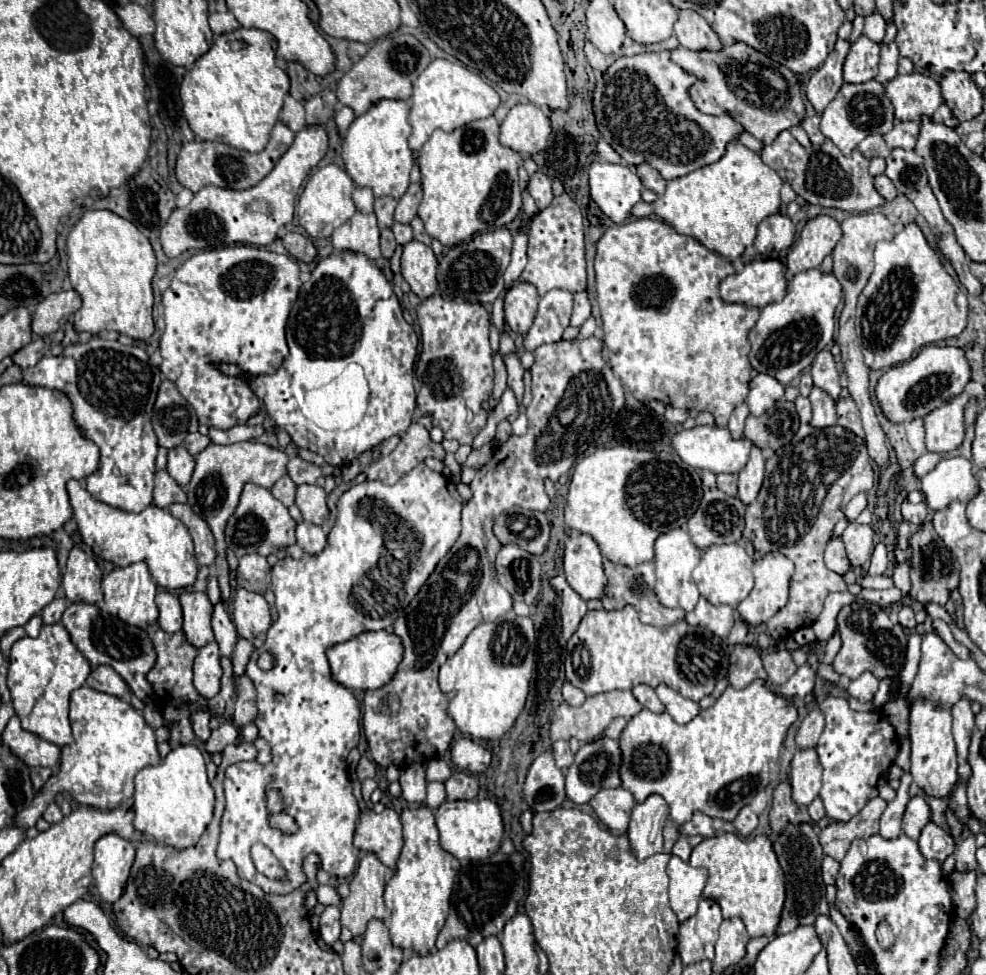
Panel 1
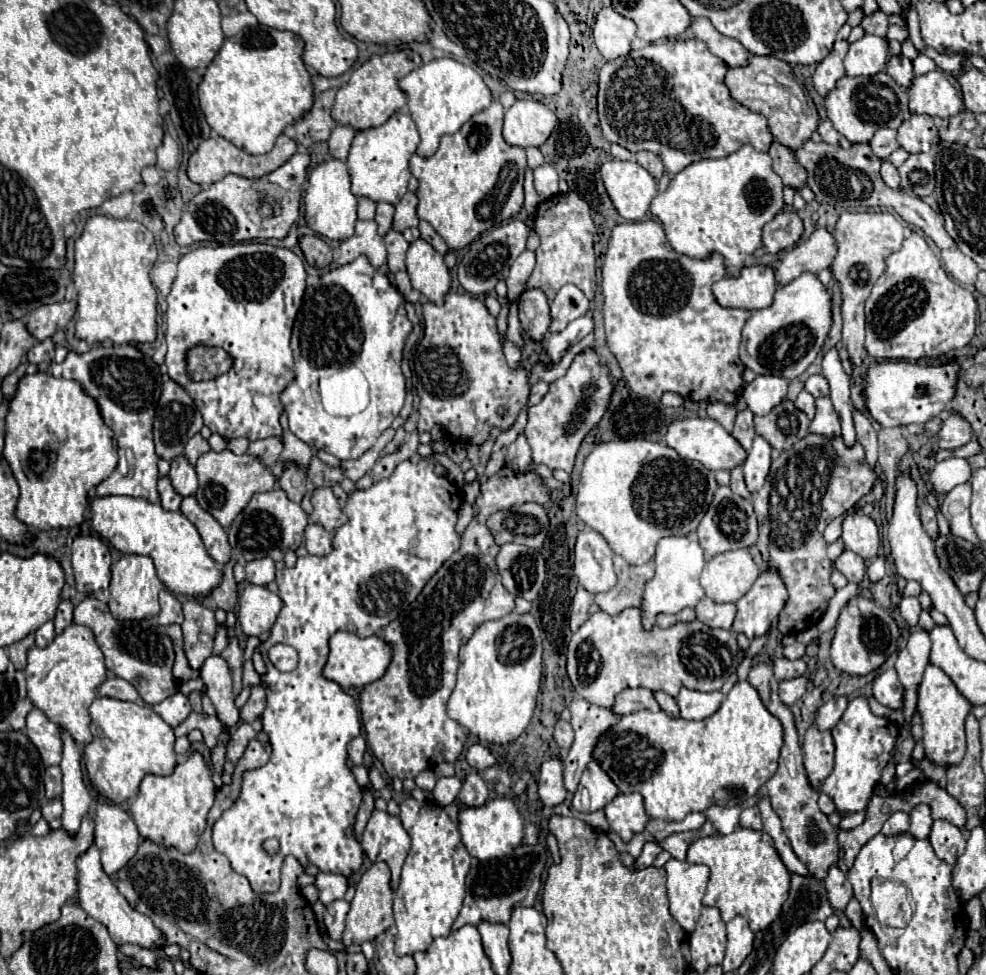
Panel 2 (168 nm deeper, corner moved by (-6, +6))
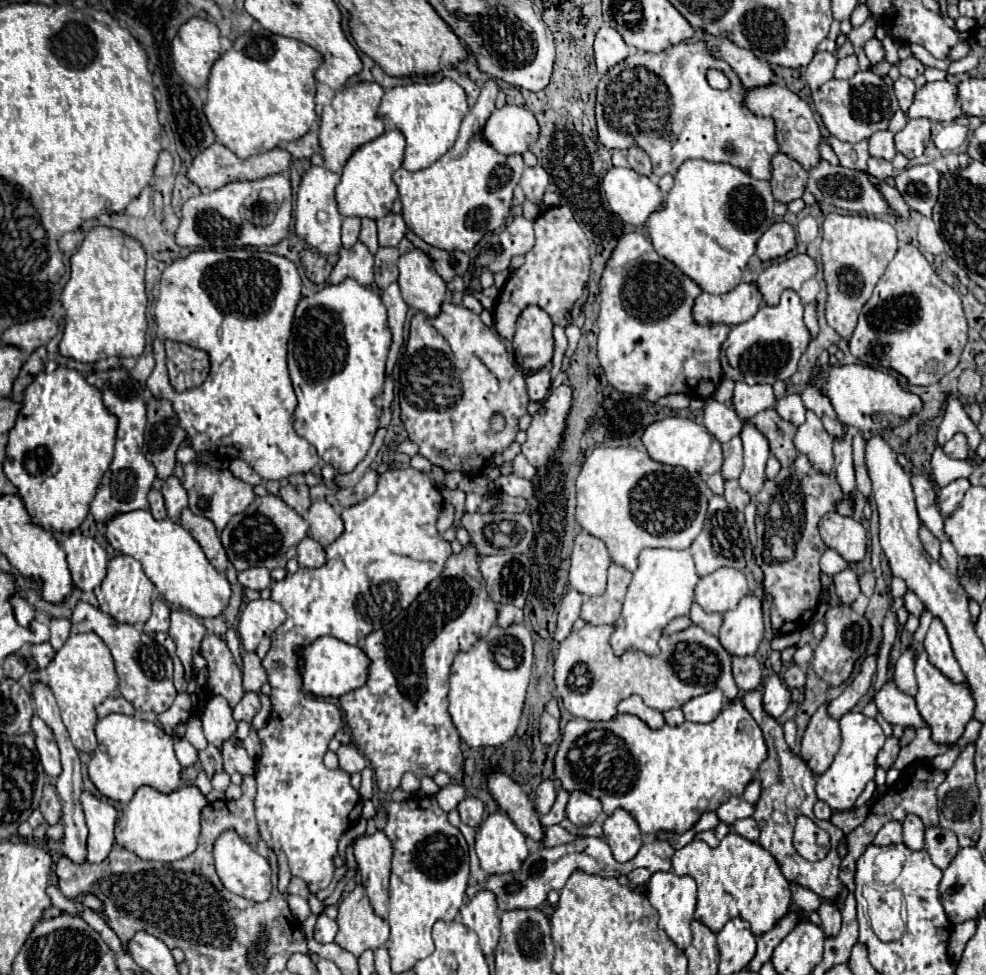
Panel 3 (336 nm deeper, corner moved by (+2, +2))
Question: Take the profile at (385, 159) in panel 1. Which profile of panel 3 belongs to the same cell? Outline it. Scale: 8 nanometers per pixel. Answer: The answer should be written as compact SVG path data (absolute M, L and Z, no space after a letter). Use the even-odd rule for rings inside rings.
M390 129L378 139L362 145L352 153L348 163L344 165L342 179L336 187L336 203L342 217L368 217L378 221L388 215L394 199L398 197L398 189L392 181L392 173L402 165L404 159L404 137L398 129Z

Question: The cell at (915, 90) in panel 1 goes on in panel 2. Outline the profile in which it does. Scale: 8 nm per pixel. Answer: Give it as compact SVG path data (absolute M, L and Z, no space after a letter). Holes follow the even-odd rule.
M942 69L914 77L908 87L908 101L910 113L930 117L954 117L962 109L962 93Z

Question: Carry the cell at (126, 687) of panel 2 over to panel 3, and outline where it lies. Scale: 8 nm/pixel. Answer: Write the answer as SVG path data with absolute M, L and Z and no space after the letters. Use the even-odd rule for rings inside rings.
M116 695L108 697L108 701L104 701L96 711L98 711L100 719L110 715L110 713L124 713L124 715L134 715L136 713L134 707L124 697L116 697Z

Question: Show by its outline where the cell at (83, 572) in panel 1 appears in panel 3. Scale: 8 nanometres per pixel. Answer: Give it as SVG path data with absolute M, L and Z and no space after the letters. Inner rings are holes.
M72 533L62 543L62 549L66 553L74 585L82 591L94 591L106 577L106 551L92 537L82 533Z

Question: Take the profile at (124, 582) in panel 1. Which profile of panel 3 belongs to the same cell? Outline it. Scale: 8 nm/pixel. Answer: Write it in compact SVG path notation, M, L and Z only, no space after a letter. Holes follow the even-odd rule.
M116 555L108 563L108 573L102 581L102 597L106 601L106 611L120 623L136 625L136 623L146 623L150 617L150 605L154 599L154 583L146 577L142 571L142 565L128 557L128 555Z

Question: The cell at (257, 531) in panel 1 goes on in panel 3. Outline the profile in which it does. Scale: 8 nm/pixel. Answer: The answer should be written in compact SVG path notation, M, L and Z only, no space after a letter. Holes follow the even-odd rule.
M264 495L256 497L244 513L232 517L220 537L228 559L236 567L236 571L244 571L258 565L272 571L276 567L286 567L286 561L296 555L296 545L306 535L308 523L292 507L288 507L280 497Z

